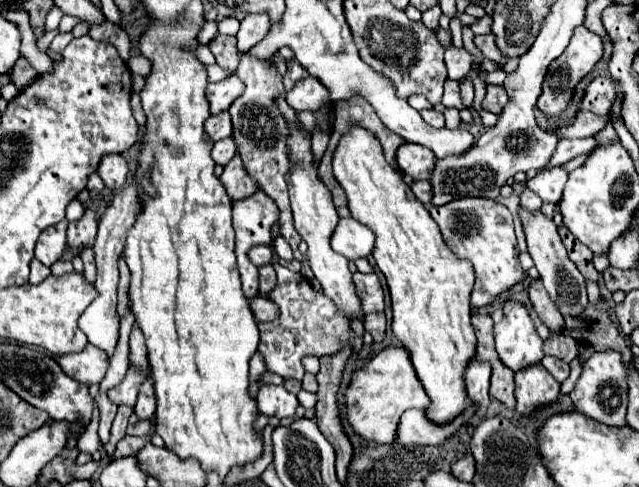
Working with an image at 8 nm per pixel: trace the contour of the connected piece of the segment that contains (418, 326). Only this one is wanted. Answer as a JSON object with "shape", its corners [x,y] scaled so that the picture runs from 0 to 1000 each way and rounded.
{"shape":[[[549,261],[537,281],[534,290],[527,294],[524,302],[524,314],[521,314],[521,359],[527,368],[527,376],[534,380],[534,388],[540,392],[543,400],[543,425],[549,433],[549,446],[565,454],[568,462],[574,462],[584,478],[587,478],[587,507],[584,507],[584,532],[587,532],[587,544],[593,548],[593,556],[603,565],[606,573],[606,585],[609,585],[609,602],[612,602],[612,634],[615,634],[615,684],[618,692],[631,704],[631,713],[643,725],[643,741],[646,741],[646,754],[653,762],[653,774],[656,782],[662,786],[668,811],[674,815],[674,836],[668,840],[671,848],[671,860],[681,864],[681,869],[703,869],[706,860],[712,860],[728,836],[731,836],[731,807],[728,807],[728,786],[725,786],[725,762],[731,754],[731,745],[737,741],[737,733],[743,733],[743,680],[740,680],[740,667],[737,667],[737,622],[734,622],[734,606],[737,606],[737,593],[740,593],[740,577],[743,577],[743,561],[740,561],[740,548],[734,544],[734,536],[715,528],[693,495],[690,487],[690,470],[687,462],[678,454],[678,446],[671,441],[671,433],[665,429],[665,421],[659,421],[659,413],[653,413],[653,405],[646,400],[643,384],[631,372],[631,363],[624,359],[624,351],[618,343],[612,343],[599,318],[599,306],[596,306],[596,294],[584,281],[584,273],[577,273],[574,265],[568,261]]]}

